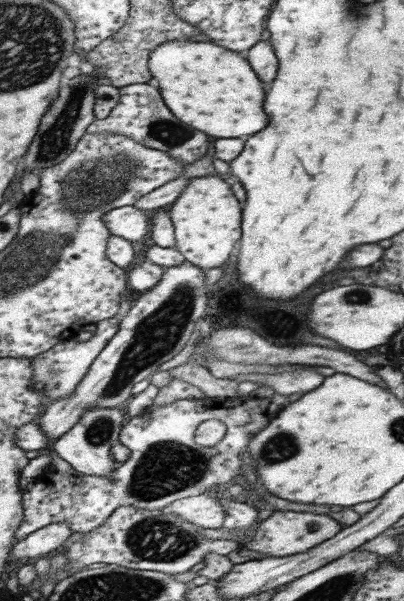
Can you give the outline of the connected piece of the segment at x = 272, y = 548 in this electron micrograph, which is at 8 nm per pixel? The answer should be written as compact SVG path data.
M275 511L255 528L254 536L249 543L239 545L239 548L264 553L263 557L280 557L299 554L323 543L341 530L340 524L329 518L329 515L311 512Z

